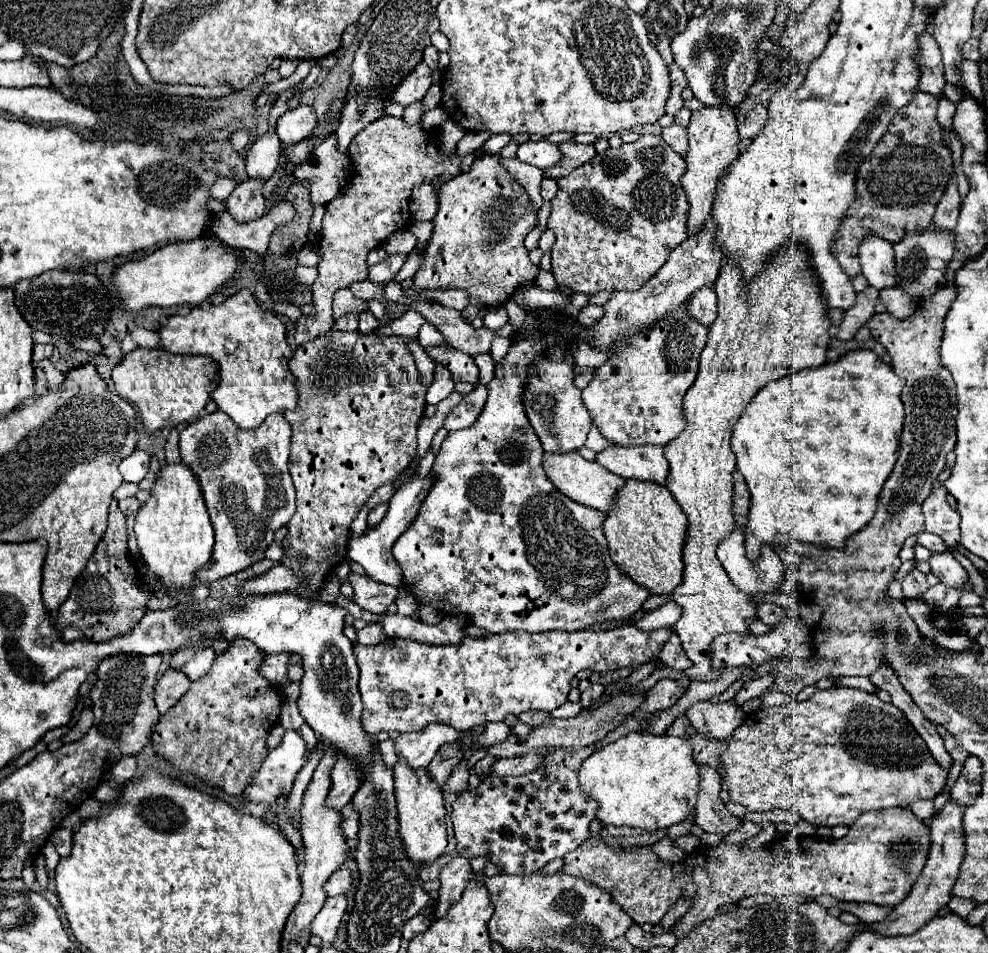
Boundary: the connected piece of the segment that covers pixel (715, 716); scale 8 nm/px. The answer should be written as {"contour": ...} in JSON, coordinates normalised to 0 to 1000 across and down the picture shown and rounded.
{"contour":[[[715,735],[698,741],[694,745],[694,751],[711,772],[739,776],[745,760],[749,760],[753,753],[753,747],[749,747],[743,735],[725,737],[725,739]]]}

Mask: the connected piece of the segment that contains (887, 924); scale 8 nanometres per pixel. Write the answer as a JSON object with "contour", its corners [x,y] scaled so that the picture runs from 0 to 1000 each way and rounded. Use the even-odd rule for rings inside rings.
{"contour":[[[960,839],[955,844],[955,848],[951,852],[947,852],[947,856],[943,856],[943,865],[941,865],[941,869],[943,869],[943,879],[941,879],[943,888],[941,888],[939,905],[937,905],[929,925],[923,930],[921,938],[917,940],[917,944],[913,944],[905,953],[901,963],[897,963],[897,965],[887,970],[891,980],[897,980],[897,982],[925,980],[931,972],[935,972],[935,967],[945,963],[955,949],[960,949],[960,944],[964,942],[964,932],[968,928],[972,909],[976,905],[976,894],[978,894],[976,869],[974,869],[976,850],[978,850],[978,846],[966,844],[966,839]]]}

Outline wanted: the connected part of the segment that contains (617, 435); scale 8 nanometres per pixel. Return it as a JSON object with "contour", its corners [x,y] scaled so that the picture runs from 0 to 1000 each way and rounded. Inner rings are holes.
{"contour":[[[694,321],[684,323],[676,329],[678,336],[670,336],[656,348],[640,350],[636,357],[623,359],[619,374],[613,378],[611,384],[603,386],[603,395],[599,401],[589,409],[589,420],[593,428],[599,432],[601,445],[607,449],[609,458],[626,468],[650,468],[650,466],[664,466],[674,468],[692,451],[690,439],[690,418],[694,409],[702,403],[706,390],[706,376],[715,361],[717,344],[702,338],[694,329]]]}

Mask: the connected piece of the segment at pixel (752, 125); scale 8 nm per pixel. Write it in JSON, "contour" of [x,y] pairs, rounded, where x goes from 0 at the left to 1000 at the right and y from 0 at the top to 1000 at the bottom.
{"contour":[[[765,109],[765,113],[759,115],[759,118],[747,128],[747,141],[749,141],[749,145],[763,145],[763,143],[769,139],[769,134],[773,132],[775,122],[777,122],[775,111],[773,111],[773,109]]]}

